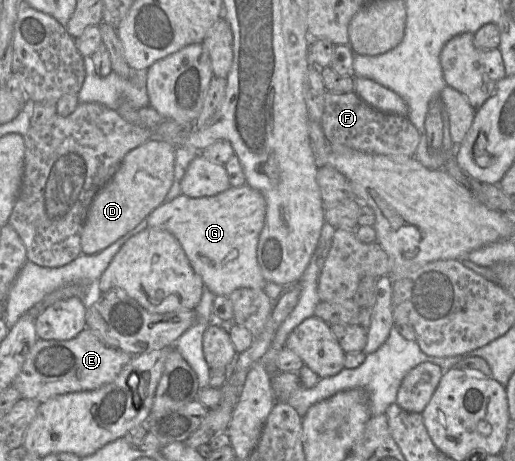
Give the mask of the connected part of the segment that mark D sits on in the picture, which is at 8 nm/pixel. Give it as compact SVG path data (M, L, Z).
M149 139L124 157L112 178L96 193L81 232L82 254L98 254L133 230L165 202L173 181L176 146Z

